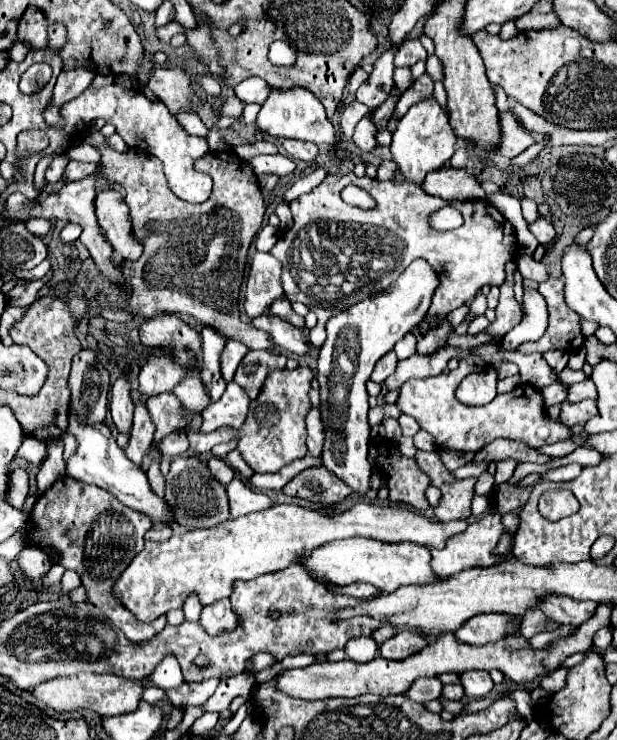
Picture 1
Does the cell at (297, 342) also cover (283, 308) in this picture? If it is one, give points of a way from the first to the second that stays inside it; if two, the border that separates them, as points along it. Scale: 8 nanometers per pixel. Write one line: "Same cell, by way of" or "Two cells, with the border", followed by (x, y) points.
Two cells, with the border (269, 308), (271, 313), (278, 315), (291, 325), (305, 329)

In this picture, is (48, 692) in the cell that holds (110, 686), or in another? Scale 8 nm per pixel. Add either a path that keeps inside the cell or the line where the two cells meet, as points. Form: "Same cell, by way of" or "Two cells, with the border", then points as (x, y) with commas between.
Same cell, by way of (79, 685)

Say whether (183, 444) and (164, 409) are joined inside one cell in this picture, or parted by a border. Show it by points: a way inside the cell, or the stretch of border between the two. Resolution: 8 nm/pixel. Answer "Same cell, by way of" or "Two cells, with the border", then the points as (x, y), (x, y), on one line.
Two cells, with the border (159, 451), (159, 443), (161, 443), (161, 441), (167, 435), (170, 435), (171, 433), (177, 431), (186, 431)

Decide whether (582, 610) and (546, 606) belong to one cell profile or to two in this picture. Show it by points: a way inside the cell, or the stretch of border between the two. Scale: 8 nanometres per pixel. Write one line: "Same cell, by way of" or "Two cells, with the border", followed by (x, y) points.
Same cell, by way of (557, 602)

